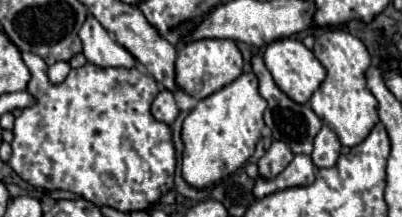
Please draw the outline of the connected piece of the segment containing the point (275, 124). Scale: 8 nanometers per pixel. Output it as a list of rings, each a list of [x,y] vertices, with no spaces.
[[[253,58],[253,72],[259,78],[259,94],[267,100],[267,110],[265,110],[265,124],[271,128],[273,138],[285,142],[293,154],[311,154],[313,150],[313,140],[317,132],[321,130],[321,118],[311,110],[309,104],[297,104],[293,102],[281,88],[275,84],[271,72],[267,70],[263,58]]]

